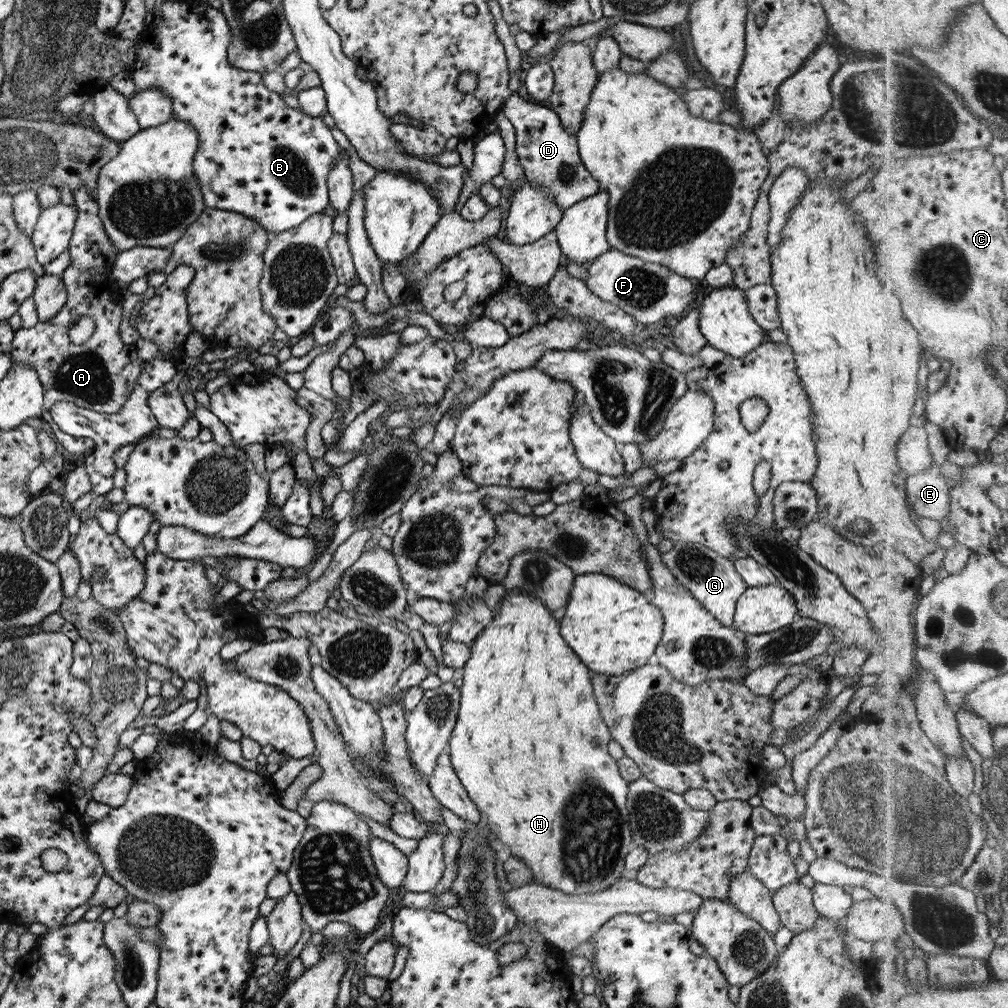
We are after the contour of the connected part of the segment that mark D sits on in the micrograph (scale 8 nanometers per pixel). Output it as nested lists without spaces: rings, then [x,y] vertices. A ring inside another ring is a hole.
[[[514,94],[504,100],[501,109],[503,116],[514,127],[515,154],[523,170],[524,180],[535,184],[545,194],[552,196],[561,212],[583,198],[595,196],[601,190],[581,163],[576,135],[570,135],[563,128],[555,111],[543,103],[527,101]]]

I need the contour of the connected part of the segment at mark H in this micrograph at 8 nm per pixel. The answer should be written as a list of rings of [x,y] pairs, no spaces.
[[[511,589],[500,599],[497,612],[493,614],[491,624],[479,632],[469,647],[469,658],[461,672],[461,688],[459,691],[459,709],[454,727],[452,728],[445,750],[449,753],[449,762],[453,772],[463,785],[467,796],[486,816],[486,823],[496,842],[502,842],[509,847],[510,854],[521,859],[525,867],[532,872],[532,881],[553,890],[560,890],[568,895],[589,894],[602,891],[613,884],[624,869],[624,858],[632,847],[628,810],[626,809],[626,794],[628,782],[619,775],[616,761],[607,753],[607,742],[610,734],[602,721],[597,704],[591,690],[589,670],[577,660],[577,656],[567,648],[559,636],[559,621],[539,599],[520,591]]]

